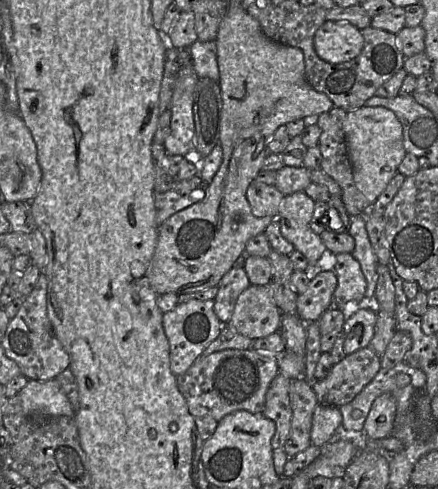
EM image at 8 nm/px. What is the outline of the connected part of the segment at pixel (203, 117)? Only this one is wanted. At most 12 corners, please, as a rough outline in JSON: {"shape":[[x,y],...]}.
{"shape":[[198,78],[193,92],[195,148],[219,144],[222,92]]}

